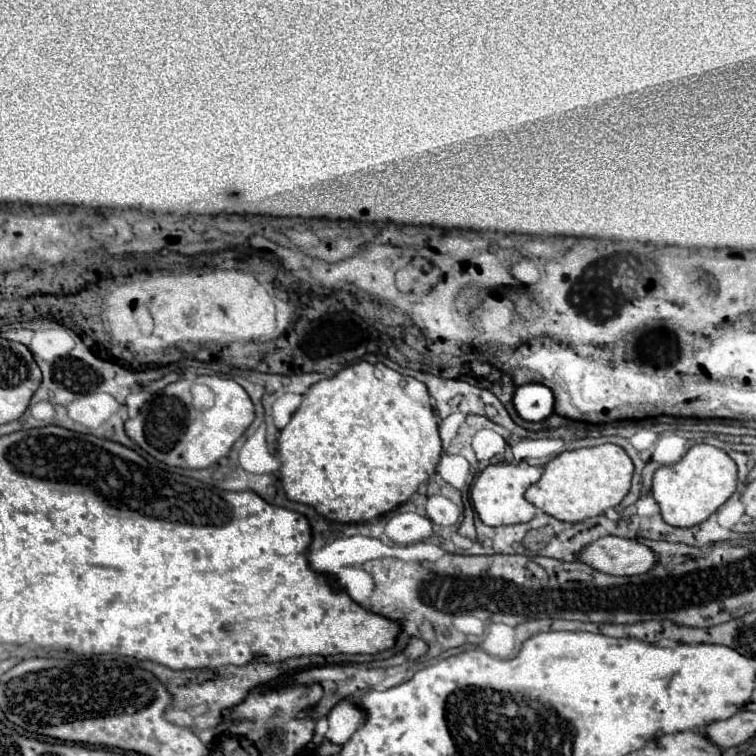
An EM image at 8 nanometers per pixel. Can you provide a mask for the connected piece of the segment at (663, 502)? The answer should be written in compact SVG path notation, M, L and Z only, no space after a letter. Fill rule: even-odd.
M697 443L673 465L659 467L653 475L653 497L659 503L661 517L675 527L693 527L713 515L737 489L737 465L721 449Z

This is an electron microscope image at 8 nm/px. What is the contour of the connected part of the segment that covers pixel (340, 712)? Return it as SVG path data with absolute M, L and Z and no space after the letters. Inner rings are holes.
M351 699L347 703L335 705L327 721L329 721L329 729L325 733L325 739L335 745L343 745L351 737L351 733L355 733L355 729L363 725L363 713L355 709L355 701Z

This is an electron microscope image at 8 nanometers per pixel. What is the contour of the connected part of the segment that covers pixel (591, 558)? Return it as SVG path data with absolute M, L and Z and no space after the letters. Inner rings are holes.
M607 535L585 545L577 553L577 561L609 575L639 575L655 565L655 553L633 539Z

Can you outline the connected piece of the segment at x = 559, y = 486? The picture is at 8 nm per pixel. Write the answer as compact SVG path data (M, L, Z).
M605 443L565 451L545 465L541 479L527 489L525 499L559 521L577 523L601 515L609 507L617 507L631 489L631 475L633 461L619 445Z

